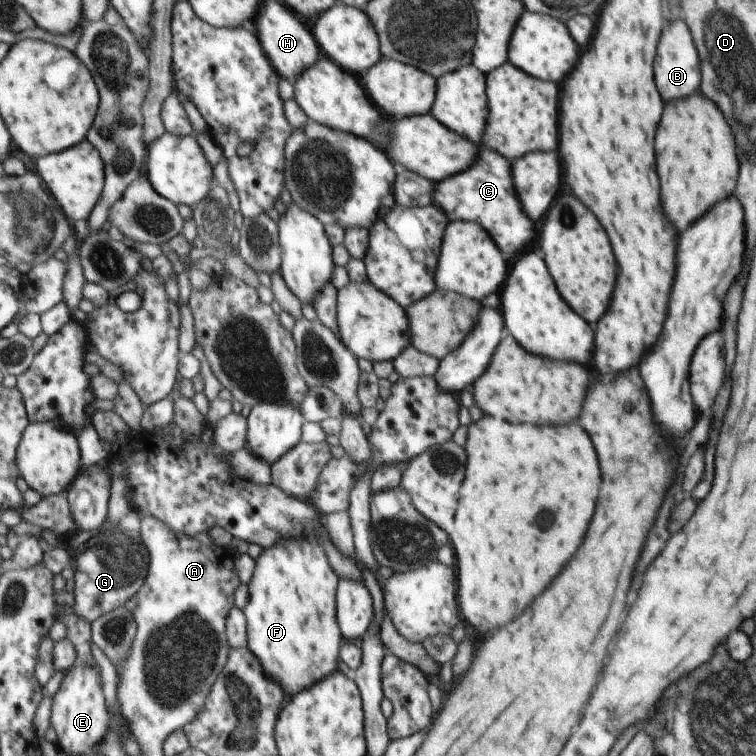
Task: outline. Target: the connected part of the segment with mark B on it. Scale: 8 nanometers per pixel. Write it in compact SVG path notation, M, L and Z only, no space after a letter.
M682 20L672 22L660 36L656 60L654 60L654 78L656 78L656 88L662 96L664 102L668 100L678 100L678 98L688 98L699 92L701 86L701 69L699 55L696 51L692 36L688 26Z

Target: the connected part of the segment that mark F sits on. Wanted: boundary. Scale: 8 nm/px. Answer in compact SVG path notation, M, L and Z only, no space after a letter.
M316 535L278 540L273 546L265 547L255 561L254 574L247 584L247 602L242 610L247 625L247 648L261 662L266 675L292 696L338 671L336 661L343 642L335 610L339 578L330 567L323 544Z

